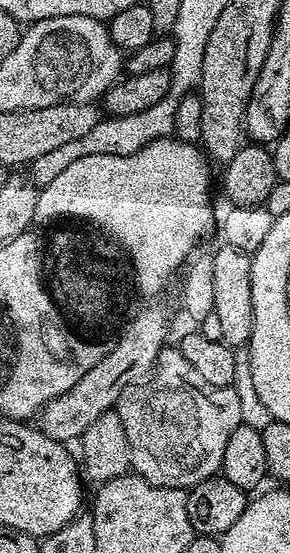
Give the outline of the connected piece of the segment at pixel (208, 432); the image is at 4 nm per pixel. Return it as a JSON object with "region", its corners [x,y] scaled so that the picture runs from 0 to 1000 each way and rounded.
{"region":[[[566,627],[541,642],[521,673],[476,689],[448,689],[410,716],[403,745],[452,810],[452,848],[517,877],[634,888],[693,873],[693,866],[745,861],[769,844],[776,801],[790,801],[790,787],[803,787],[803,779],[817,779],[817,772],[845,761],[838,725],[817,705],[790,696],[734,700],[734,693],[693,685],[693,678],[666,671],[617,629]]]}

